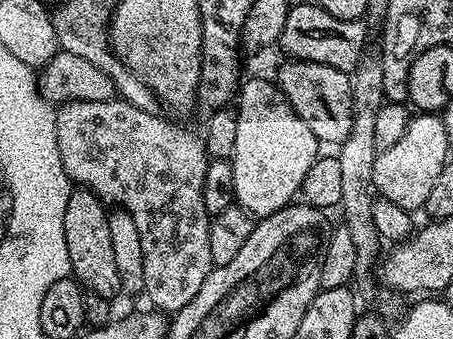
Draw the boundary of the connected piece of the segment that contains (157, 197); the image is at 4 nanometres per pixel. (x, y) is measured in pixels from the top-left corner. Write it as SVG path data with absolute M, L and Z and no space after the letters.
M121 99L104 103L64 101L57 106L54 118L60 163L64 163L71 182L90 189L107 206L123 209L136 221L140 247L144 247L144 293L150 296L151 306L166 315L188 307L214 265L212 251L208 251L211 215L204 207L204 171L211 160L205 140L182 125L165 121L158 113L140 111Z

